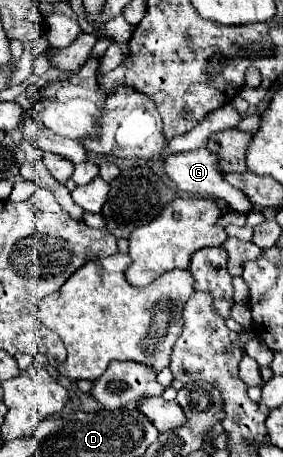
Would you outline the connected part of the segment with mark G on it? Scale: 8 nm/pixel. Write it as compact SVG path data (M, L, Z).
M197 149L197 151L185 151L185 153L173 153L167 161L165 161L165 171L167 175L177 183L179 189L187 191L187 193L199 193L199 195L207 195L213 199L225 199L235 211L239 213L249 213L255 209L255 205L247 199L247 195L243 191L237 191L235 187L231 187L225 179L223 179L223 171L219 169L219 157L213 155L209 149Z

